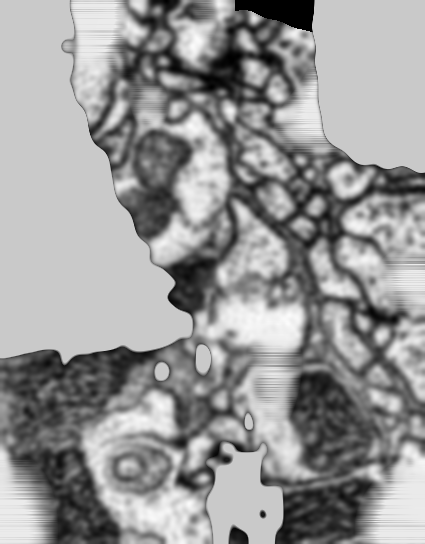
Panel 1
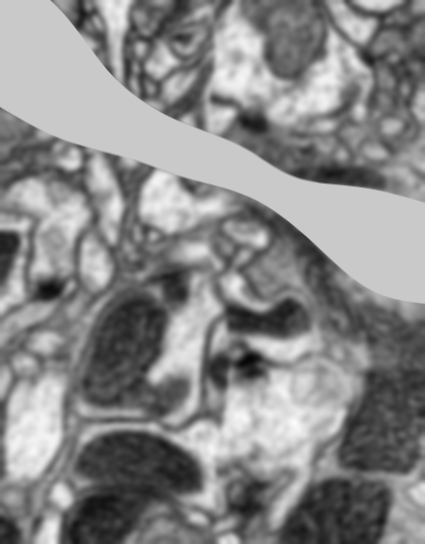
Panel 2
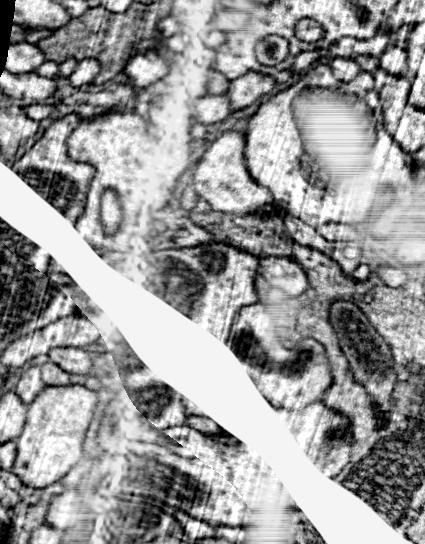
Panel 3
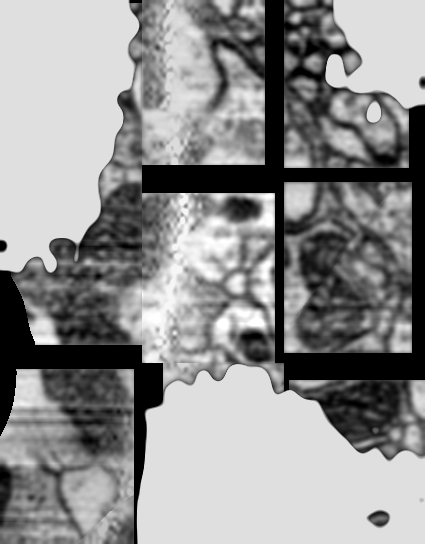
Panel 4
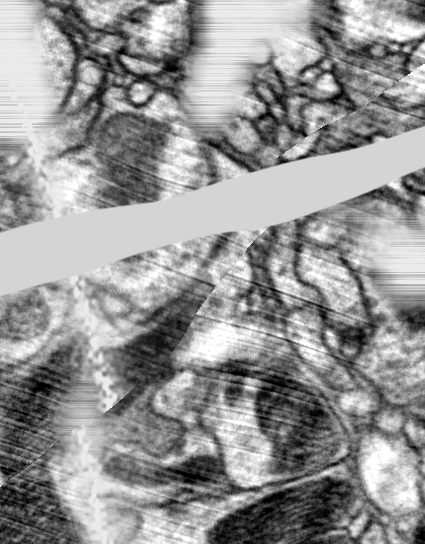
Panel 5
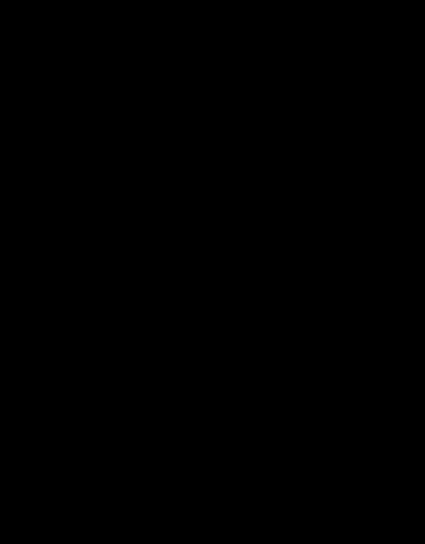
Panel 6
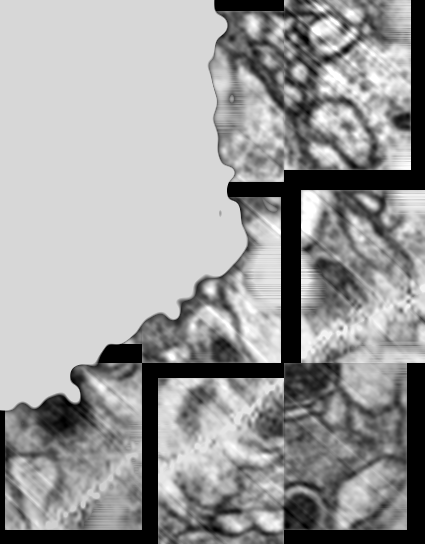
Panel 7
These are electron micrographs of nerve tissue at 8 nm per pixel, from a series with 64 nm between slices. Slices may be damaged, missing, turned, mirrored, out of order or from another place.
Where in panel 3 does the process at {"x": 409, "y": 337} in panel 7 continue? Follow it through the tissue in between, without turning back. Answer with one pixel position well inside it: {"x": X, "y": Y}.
{"x": 53, "y": 375}

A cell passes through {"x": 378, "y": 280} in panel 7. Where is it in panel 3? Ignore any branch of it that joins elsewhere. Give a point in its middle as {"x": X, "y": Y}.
{"x": 74, "y": 360}

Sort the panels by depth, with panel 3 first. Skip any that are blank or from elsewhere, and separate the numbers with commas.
3, 2, 5, 1, 4, 7

